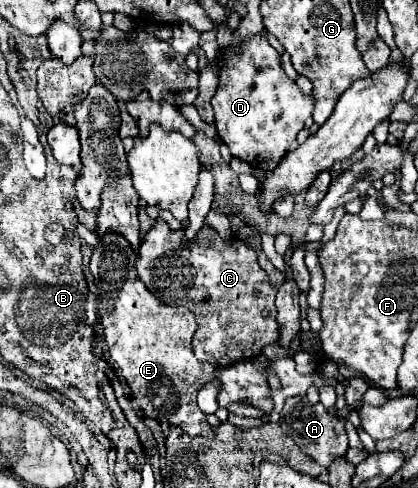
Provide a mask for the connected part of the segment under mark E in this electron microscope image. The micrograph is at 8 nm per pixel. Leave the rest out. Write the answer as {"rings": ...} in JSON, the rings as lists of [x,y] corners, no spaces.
{"rings":[[[121,235],[103,237],[91,255],[89,269],[97,285],[97,319],[103,325],[107,353],[131,387],[143,415],[181,427],[191,437],[213,437],[195,401],[199,389],[215,379],[215,367],[197,361],[191,349],[195,315],[187,307],[169,307],[147,291],[135,269],[135,251]]]}

